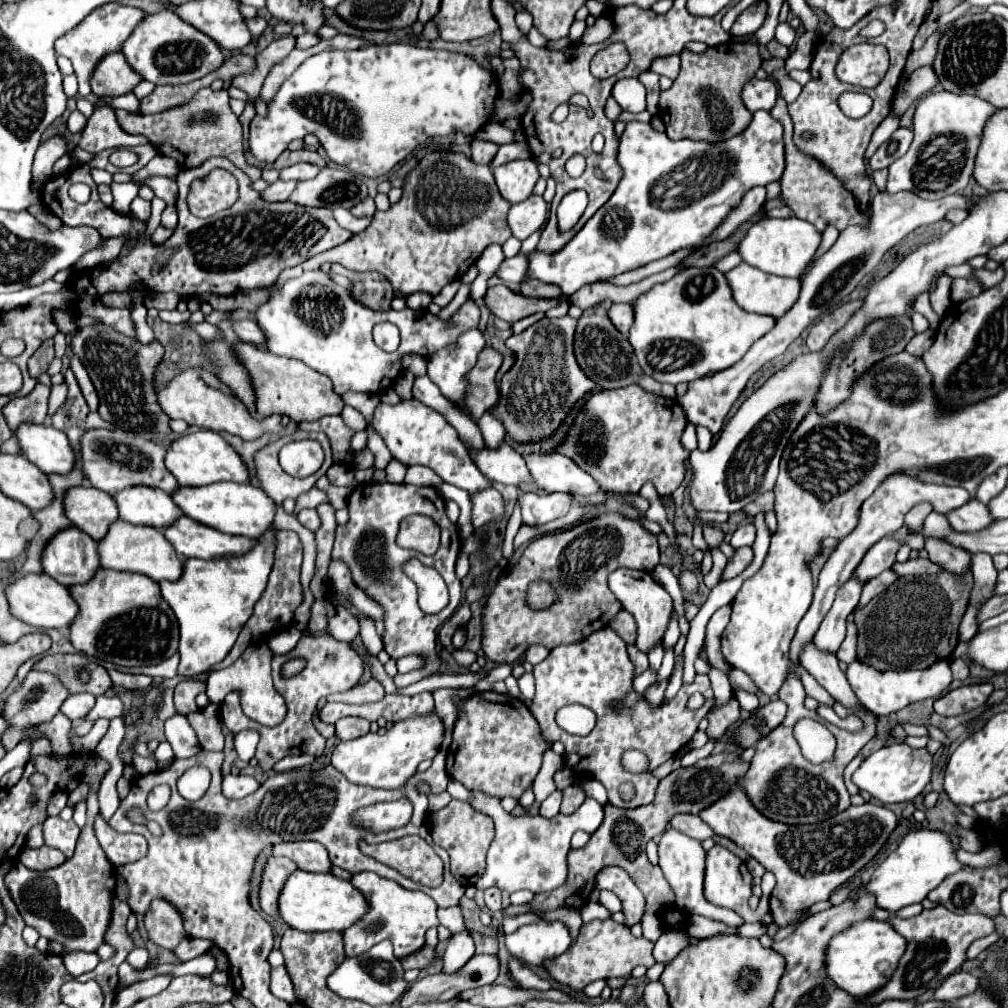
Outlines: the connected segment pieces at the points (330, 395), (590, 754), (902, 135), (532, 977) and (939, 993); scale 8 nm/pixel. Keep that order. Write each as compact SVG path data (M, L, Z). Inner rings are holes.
M235 343L233 345L245 367L249 369L257 393L257 413L261 417L281 413L291 417L291 421L317 421L325 415L339 415L345 407L343 399L333 391L333 385L329 377L323 373L317 373L309 369L303 361L289 359L289 357L277 357L269 351L259 351L249 343Z
M605 627L591 637L587 637L581 643L575 645L559 645L551 649L549 657L533 667L537 693L531 703L531 713L541 725L541 733L547 741L563 741L565 743L565 763L571 769L587 771L593 777L597 777L609 795L609 801L617 807L639 807L647 805L655 797L657 789L657 777L653 775L653 769L657 769L667 759L675 757L675 753L689 743L693 733L697 731L699 721L709 713L713 707L713 689L707 675L697 675L695 681L687 687L681 687L677 697L659 707L651 707L641 695L631 691L633 683L633 663L627 653L627 643L613 633L613 629ZM693 693L701 693L705 697L705 703L701 709L687 709L687 701ZM563 705L585 705L595 711L597 725L595 729L585 735L571 735L565 729L561 729L555 721L555 713ZM633 729L639 729L639 749L647 755L649 767L643 773L631 773L623 767L621 757L627 749L633 749ZM623 783L633 783L635 797L625 801L619 795L619 787Z
M899 127L891 137L889 141L885 141L877 153L869 159L869 167L875 171L875 169L885 169L889 167L893 161L897 161L899 157L905 155L905 151L909 149L913 141L913 131L911 129L905 129L905 127Z
M509 961L509 969L511 969L511 975L523 985L523 987L533 987L533 989L549 989L551 983L545 981L545 979L539 979L529 967L525 967L521 961Z
M957 971L953 975L949 975L941 985L939 989L935 991L935 999L937 1001L951 1001L951 999L959 999L959 997L965 997L965 995L971 995L975 993L979 987L979 979L971 973L965 973L965 971Z

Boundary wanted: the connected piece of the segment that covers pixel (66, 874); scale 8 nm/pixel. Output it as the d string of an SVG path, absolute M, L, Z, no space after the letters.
M91 825L81 829L75 855L69 861L49 871L31 871L17 863L7 873L5 883L25 923L35 927L41 937L59 941L63 955L73 951L97 951L105 943L115 899L115 869Z

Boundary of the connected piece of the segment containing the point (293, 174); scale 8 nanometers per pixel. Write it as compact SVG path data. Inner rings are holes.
M299 163L299 165L291 165L291 167L287 167L285 171L281 171L281 179L283 179L283 181L289 181L289 179L303 181L303 179L313 179L317 173L319 173L319 167L317 167L317 165Z

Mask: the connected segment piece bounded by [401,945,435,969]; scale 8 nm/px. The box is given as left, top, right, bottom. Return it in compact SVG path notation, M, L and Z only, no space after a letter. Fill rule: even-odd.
M425 945L421 951L417 951L417 953L409 955L409 957L405 957L401 963L403 963L405 969L425 969L425 967L431 963L433 957L435 957L435 951Z

